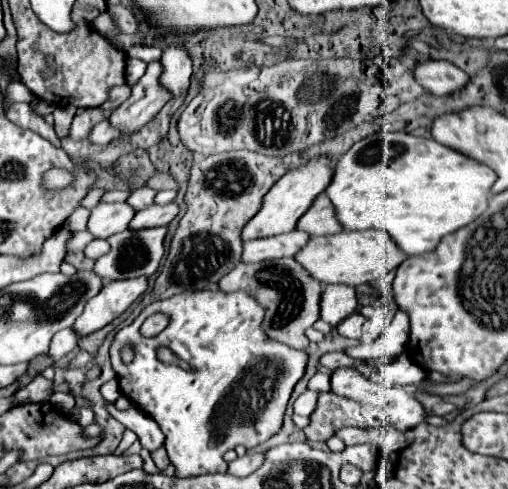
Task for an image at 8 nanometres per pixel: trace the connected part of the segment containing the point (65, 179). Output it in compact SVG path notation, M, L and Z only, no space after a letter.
M52 169L46 173L44 187L46 189L64 189L64 185L72 183L72 173L64 173L64 169Z

